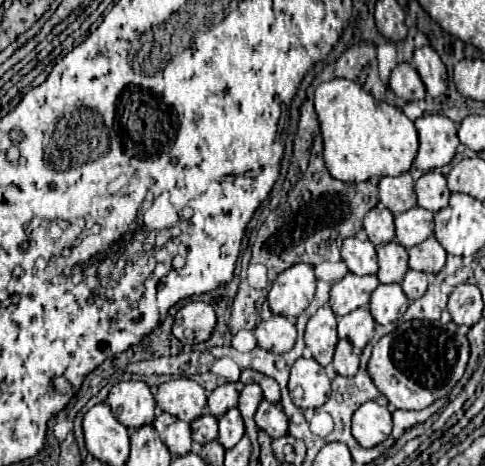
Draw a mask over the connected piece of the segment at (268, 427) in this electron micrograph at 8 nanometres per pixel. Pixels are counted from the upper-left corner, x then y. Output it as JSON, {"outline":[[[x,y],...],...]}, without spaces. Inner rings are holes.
{"outline":[[[266,399],[260,403],[256,411],[256,425],[258,429],[266,431],[272,439],[284,437],[288,433],[288,417],[280,409],[280,405],[268,403]]]}

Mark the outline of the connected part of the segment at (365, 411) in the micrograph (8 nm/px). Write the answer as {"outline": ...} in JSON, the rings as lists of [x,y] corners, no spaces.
{"outline":[[[366,401],[352,417],[352,435],[362,447],[376,447],[386,441],[390,433],[392,415],[376,401]]]}

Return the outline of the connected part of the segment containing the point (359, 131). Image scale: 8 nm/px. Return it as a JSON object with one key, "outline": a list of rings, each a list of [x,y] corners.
{"outline":[[[332,79],[322,83],[314,95],[324,139],[324,161],[334,179],[360,183],[372,177],[402,175],[412,167],[418,151],[418,133],[414,123],[396,107],[376,101],[358,83]]]}

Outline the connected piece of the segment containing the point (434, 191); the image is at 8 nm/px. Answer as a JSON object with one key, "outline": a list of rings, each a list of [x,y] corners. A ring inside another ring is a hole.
{"outline":[[[440,171],[424,173],[416,183],[414,191],[418,195],[418,205],[428,211],[440,211],[448,205],[450,191],[446,187],[446,177]]]}

